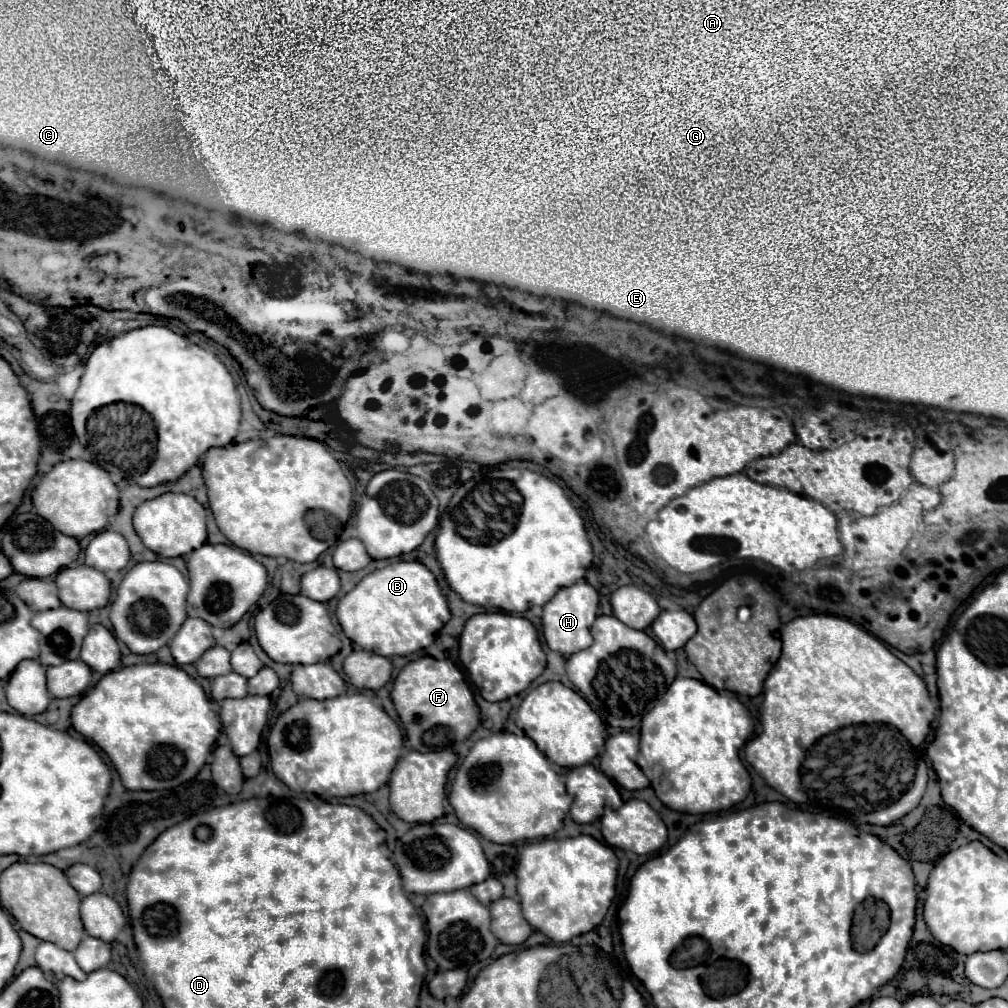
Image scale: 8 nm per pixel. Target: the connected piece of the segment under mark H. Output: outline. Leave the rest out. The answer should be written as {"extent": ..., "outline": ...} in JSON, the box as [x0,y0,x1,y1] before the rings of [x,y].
{"extent":[541,580,599,656],"outline":[[[579,580],[573,586],[561,588],[543,606],[541,624],[543,624],[543,636],[545,636],[547,646],[553,652],[559,652],[563,656],[571,656],[571,654],[591,646],[593,638],[591,638],[589,628],[593,626],[593,622],[597,618],[597,608],[599,608],[599,594],[597,594],[597,590],[587,580]]]}

